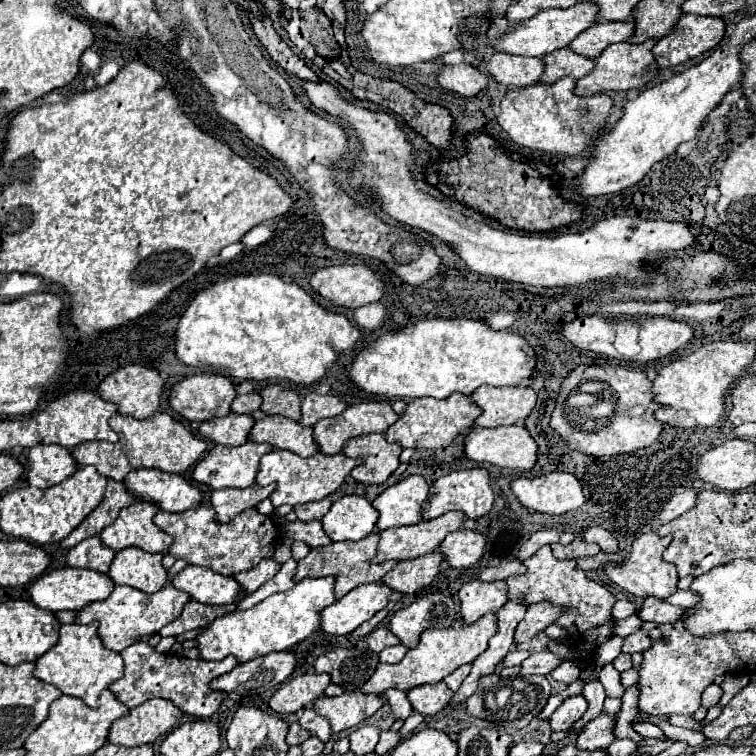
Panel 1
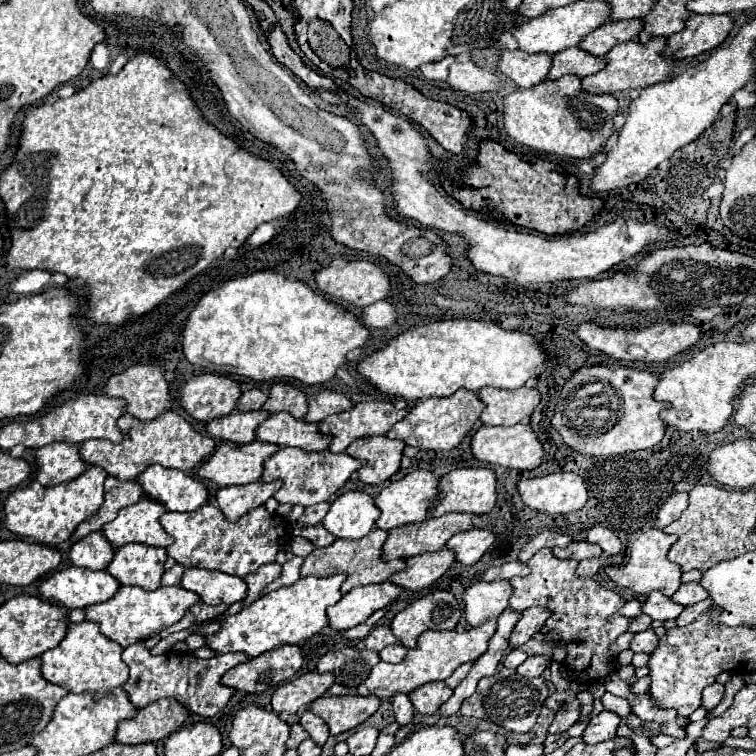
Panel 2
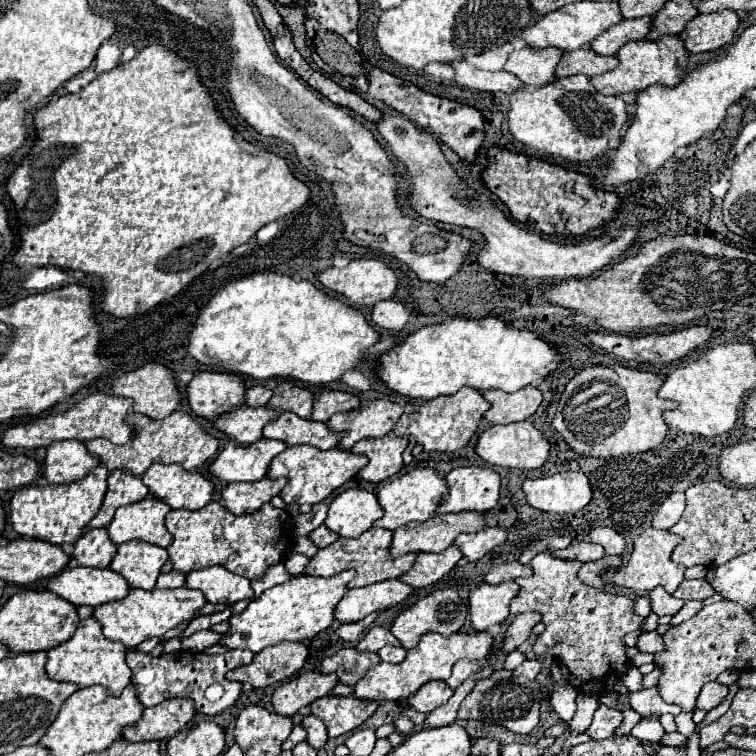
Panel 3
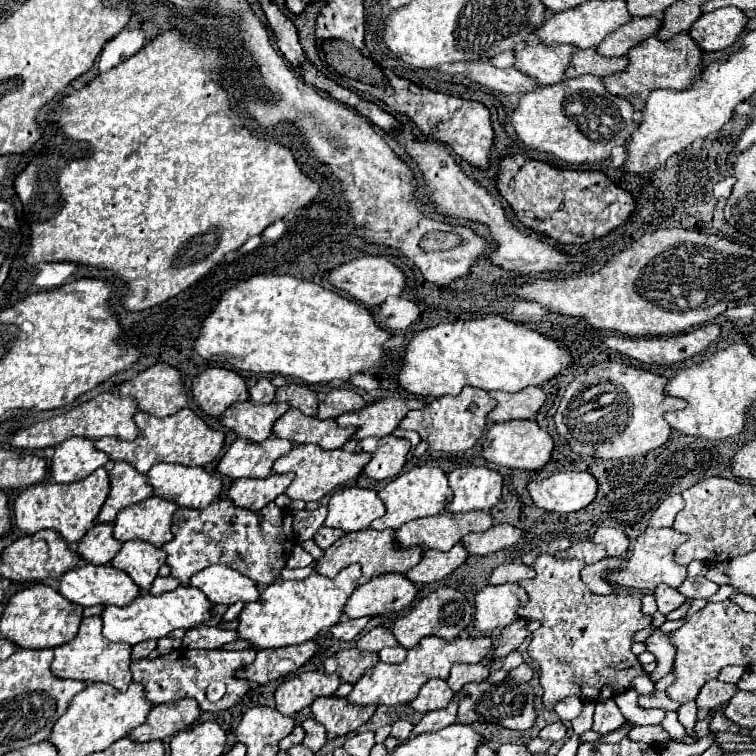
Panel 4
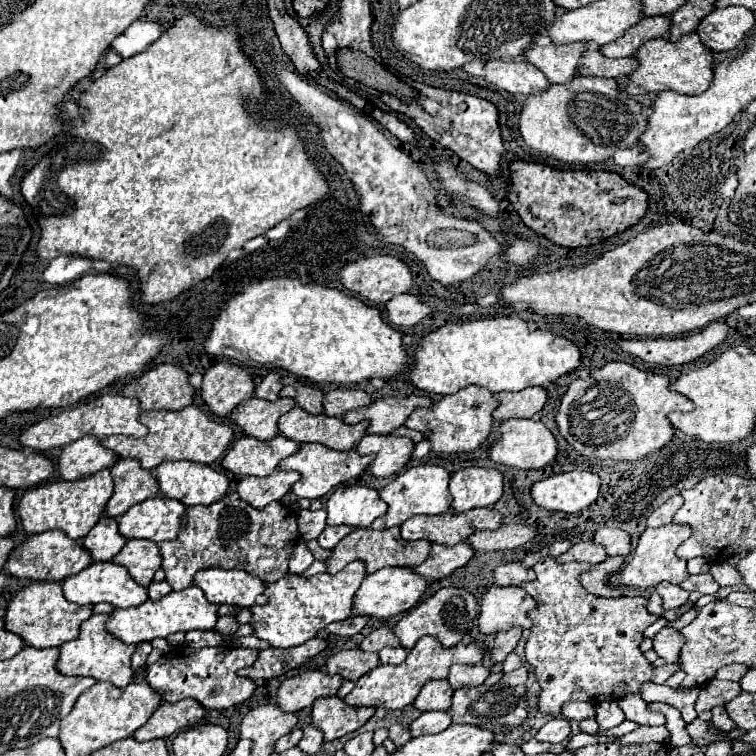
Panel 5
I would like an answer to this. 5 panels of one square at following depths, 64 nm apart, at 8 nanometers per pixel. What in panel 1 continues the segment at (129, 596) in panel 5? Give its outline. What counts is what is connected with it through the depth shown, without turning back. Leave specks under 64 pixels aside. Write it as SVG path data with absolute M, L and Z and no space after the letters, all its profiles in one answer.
M58 568L52 572L42 574L38 580L34 580L28 588L30 602L36 604L36 608L58 612L58 610L80 610L90 602L104 600L114 588L114 582L100 572L92 570L80 570L80 568Z

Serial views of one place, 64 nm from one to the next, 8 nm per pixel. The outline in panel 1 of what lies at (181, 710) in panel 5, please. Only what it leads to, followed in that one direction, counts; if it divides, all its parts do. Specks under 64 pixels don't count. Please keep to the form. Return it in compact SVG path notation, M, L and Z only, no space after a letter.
M152 698L146 704L132 708L126 716L114 720L108 740L118 746L152 744L174 726L178 726L182 712L164 698Z

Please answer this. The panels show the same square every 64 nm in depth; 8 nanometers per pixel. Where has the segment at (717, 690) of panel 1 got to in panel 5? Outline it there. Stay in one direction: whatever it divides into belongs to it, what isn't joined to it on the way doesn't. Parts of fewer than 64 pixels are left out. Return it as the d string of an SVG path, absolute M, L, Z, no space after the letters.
M710 680L700 688L700 696L696 700L696 712L712 710L714 706L724 706L732 698L740 694L740 684L738 682L724 682L724 680Z

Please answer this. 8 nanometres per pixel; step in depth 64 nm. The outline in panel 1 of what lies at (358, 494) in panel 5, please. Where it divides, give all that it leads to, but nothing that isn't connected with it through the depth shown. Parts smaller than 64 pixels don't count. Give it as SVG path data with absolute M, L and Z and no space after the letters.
M344 496L332 504L332 508L322 518L324 532L332 538L332 542L342 540L362 540L366 538L378 520L378 512L374 506L362 496Z

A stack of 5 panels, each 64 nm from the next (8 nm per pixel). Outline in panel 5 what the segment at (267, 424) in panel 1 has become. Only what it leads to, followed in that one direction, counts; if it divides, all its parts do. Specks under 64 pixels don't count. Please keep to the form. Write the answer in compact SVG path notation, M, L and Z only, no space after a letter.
M298 406L280 416L278 432L296 442L318 442L332 450L350 450L366 434L368 422L346 426L340 418L312 416Z

